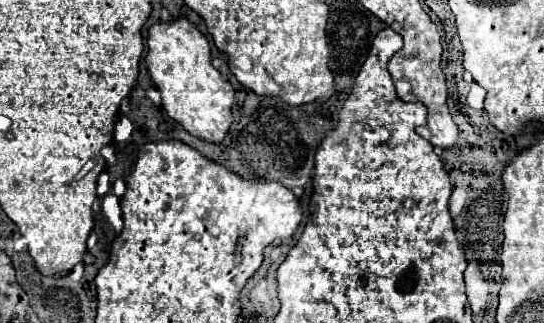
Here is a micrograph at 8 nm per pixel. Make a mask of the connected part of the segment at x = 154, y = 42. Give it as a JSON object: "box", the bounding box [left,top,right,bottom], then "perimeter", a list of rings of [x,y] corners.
{"box":[144,18,234,142],"perimeter":[[[186,18],[156,22],[148,30],[148,54],[144,58],[154,86],[162,94],[162,108],[170,118],[180,122],[190,134],[210,142],[222,142],[232,124],[234,88],[222,80],[210,62],[210,46],[206,36]]]}

